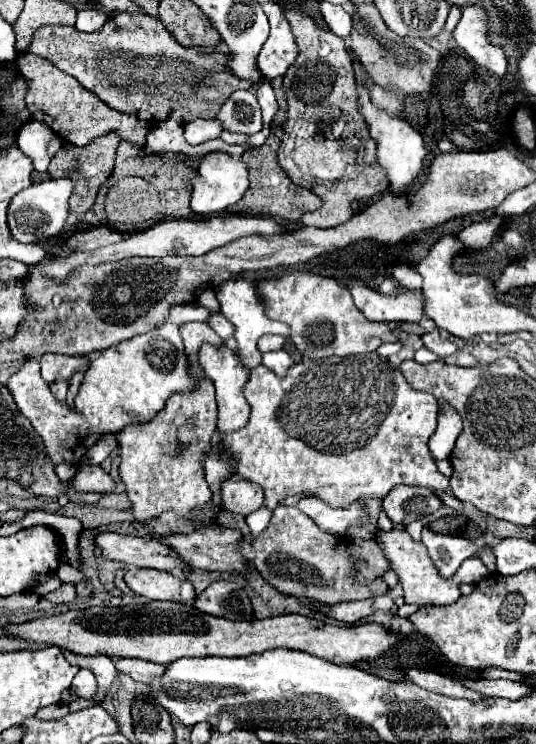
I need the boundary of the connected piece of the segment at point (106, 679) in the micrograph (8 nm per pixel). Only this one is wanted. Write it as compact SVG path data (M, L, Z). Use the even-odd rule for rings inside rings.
M63 652L65 658L71 662L71 664L81 664L81 668L89 668L93 670L95 678L97 678L97 686L99 690L109 690L115 682L115 678L119 676L115 664L111 658L107 656L79 656L79 654L73 654L73 652Z

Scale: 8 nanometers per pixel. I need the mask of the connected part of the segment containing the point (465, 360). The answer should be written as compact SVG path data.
M457 350L455 354L443 358L443 362L445 362L445 364L455 364L455 366L475 366L475 364L477 364L477 360L475 360L471 354L461 352L461 350Z

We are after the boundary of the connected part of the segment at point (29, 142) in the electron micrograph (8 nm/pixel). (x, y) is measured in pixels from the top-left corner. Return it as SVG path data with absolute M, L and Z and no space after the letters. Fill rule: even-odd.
M31 120L23 124L23 128L17 134L17 144L23 148L27 156L33 158L37 172L47 172L49 156L47 156L47 142L51 140L51 130L45 128L45 124Z

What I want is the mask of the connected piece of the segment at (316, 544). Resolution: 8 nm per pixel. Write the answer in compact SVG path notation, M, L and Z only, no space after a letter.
M295 506L275 508L269 526L251 540L255 552L253 564L257 572L277 588L281 594L295 598L309 598L321 604L339 604L349 600L365 600L371 596L385 594L389 588L381 576L369 584L357 582L359 564L347 550L349 542L345 536L333 536L323 532L311 518L307 518Z

